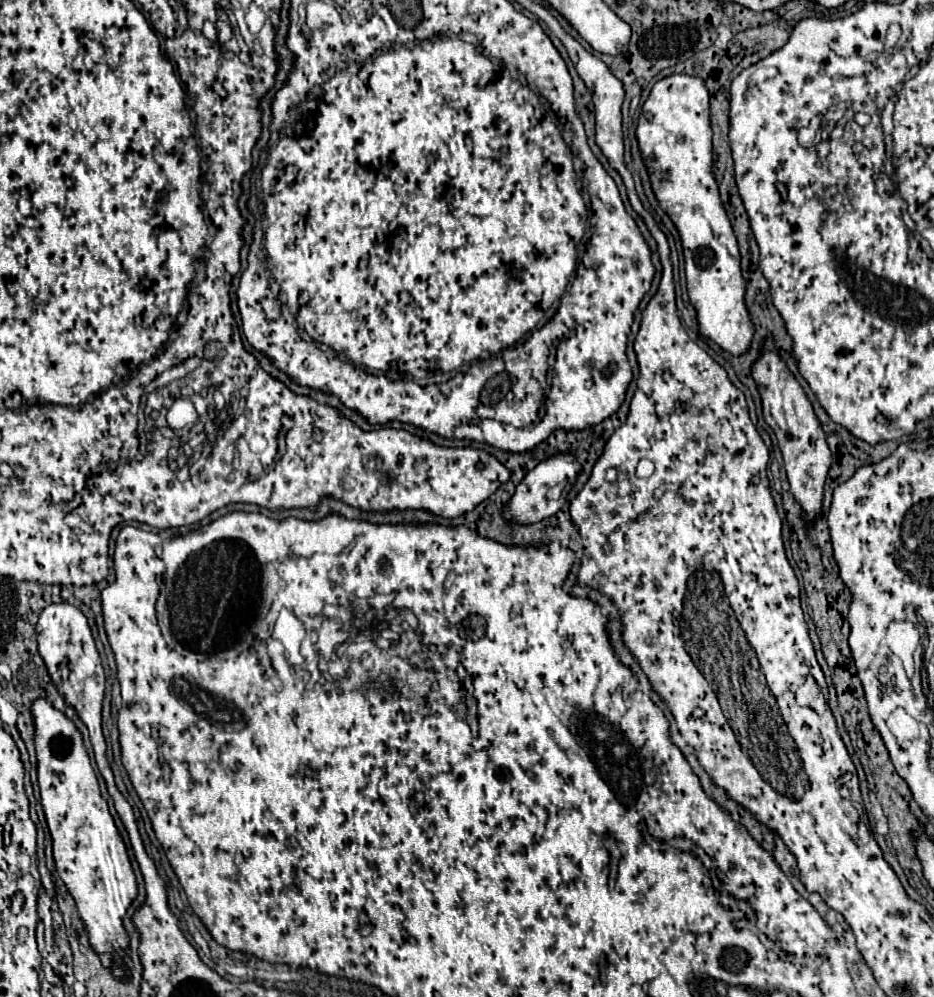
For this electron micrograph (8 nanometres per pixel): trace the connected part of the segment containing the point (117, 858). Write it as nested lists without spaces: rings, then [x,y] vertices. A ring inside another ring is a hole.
[[[45,698],[33,700],[31,716],[35,724],[41,806],[53,838],[57,874],[77,904],[79,916],[89,936],[89,944],[97,952],[101,964],[115,980],[129,980],[133,970],[117,958],[129,956],[131,938],[125,930],[123,918],[127,908],[137,898],[137,882],[123,838],[113,822],[113,816],[109,814],[107,802],[101,796],[97,776],[91,768],[91,760],[83,744],[83,736],[73,720],[51,706]]]

